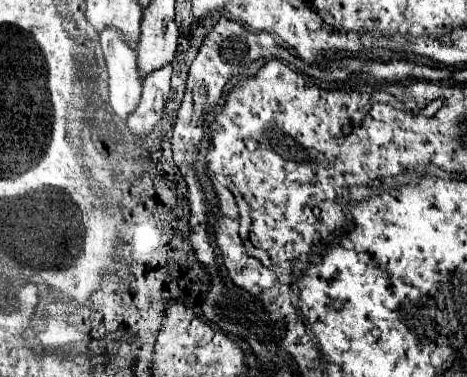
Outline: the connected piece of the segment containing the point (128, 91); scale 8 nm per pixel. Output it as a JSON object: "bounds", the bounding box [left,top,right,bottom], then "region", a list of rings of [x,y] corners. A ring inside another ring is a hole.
{"bounds":[100,28,142,120],"region":[[[116,28],[100,32],[100,46],[108,68],[110,106],[118,118],[126,120],[140,102],[142,80],[136,70],[136,50],[132,50]]]}

